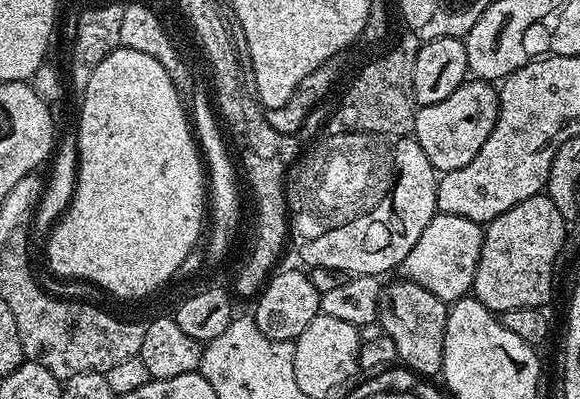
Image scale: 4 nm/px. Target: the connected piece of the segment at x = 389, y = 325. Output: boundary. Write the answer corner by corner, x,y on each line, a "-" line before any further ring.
405,280
397,281
390,282
387,286
385,283
381,287
378,296
377,325
382,325
379,326
381,333
387,334
392,340
392,344
396,344
398,362
405,369
419,376
441,375
444,364
444,328
446,327
447,303
441,302
432,292
428,292
428,288
420,288
420,284

